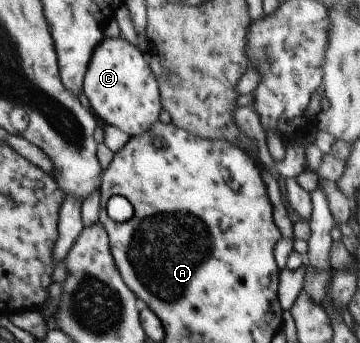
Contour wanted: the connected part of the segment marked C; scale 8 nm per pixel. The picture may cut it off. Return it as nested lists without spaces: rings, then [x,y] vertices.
[[[105,37],[95,49],[87,72],[83,92],[89,100],[94,115],[125,134],[142,135],[160,120],[162,102],[157,79],[143,55],[135,45],[121,37]]]

